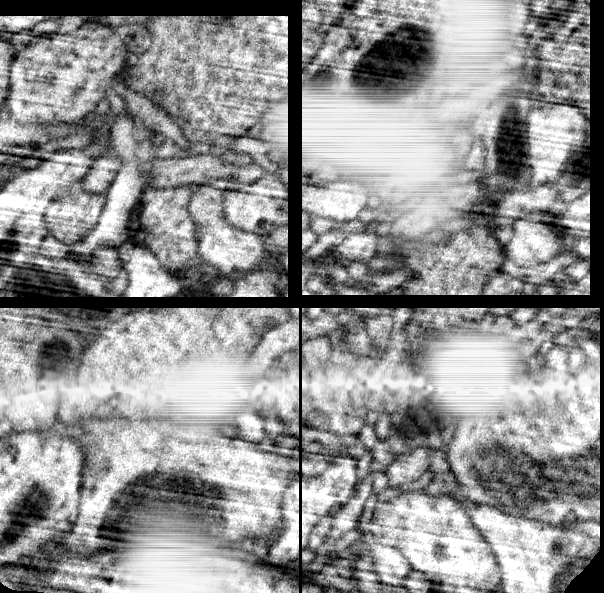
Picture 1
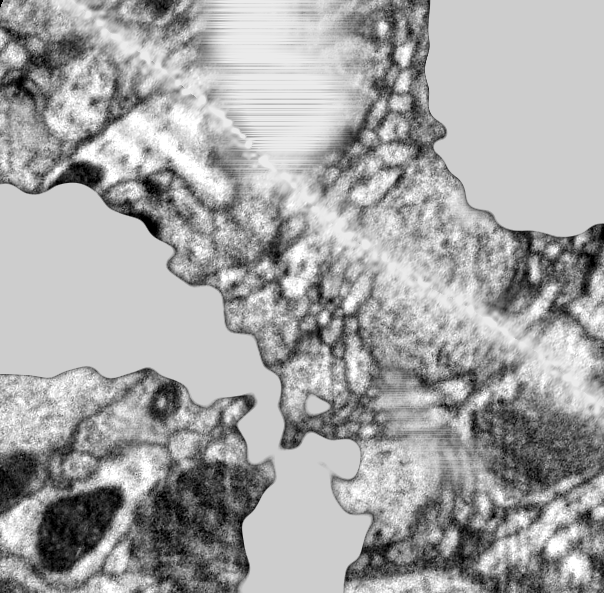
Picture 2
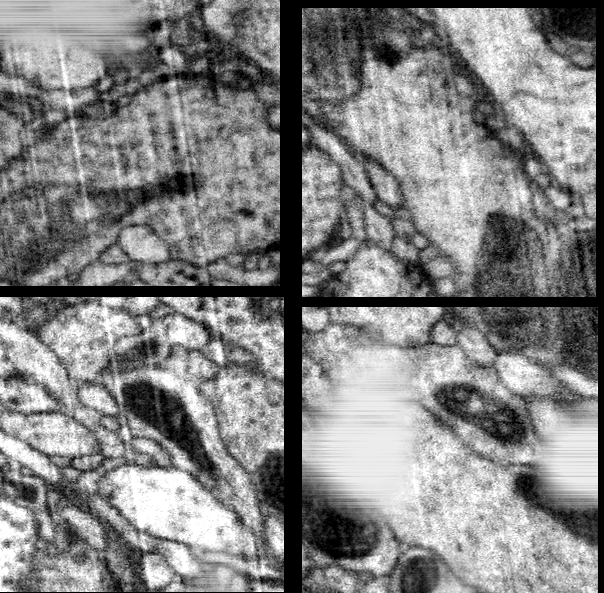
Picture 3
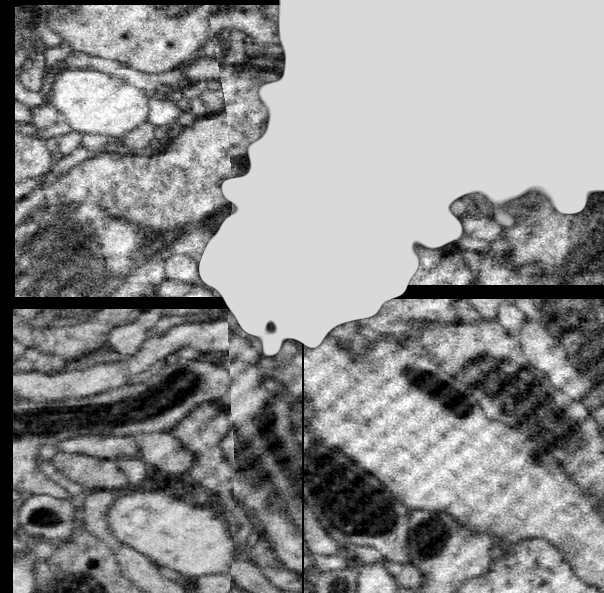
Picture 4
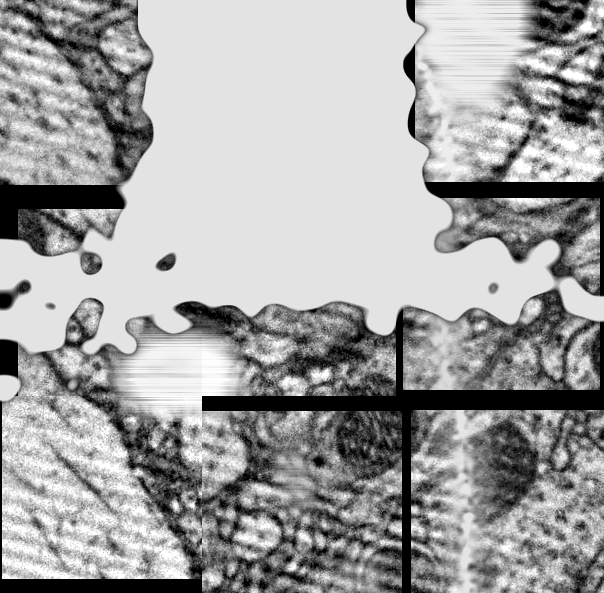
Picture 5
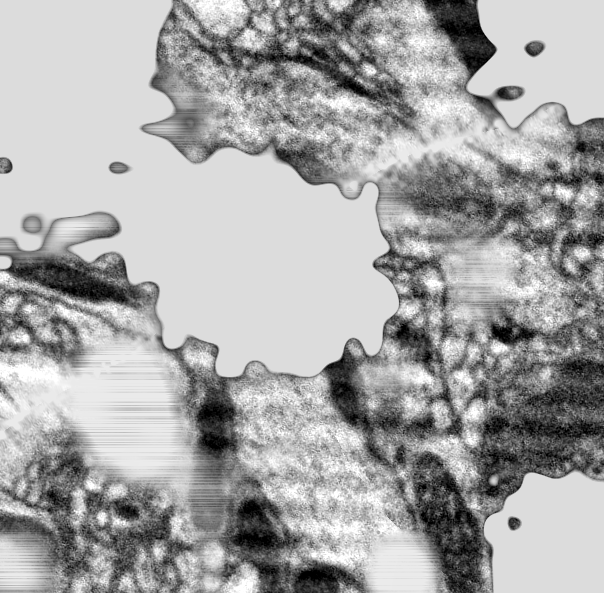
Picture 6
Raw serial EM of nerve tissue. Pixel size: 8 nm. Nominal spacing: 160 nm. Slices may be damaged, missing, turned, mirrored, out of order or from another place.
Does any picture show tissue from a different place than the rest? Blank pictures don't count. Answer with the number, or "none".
5

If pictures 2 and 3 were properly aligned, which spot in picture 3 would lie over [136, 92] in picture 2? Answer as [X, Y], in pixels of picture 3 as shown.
[166, 542]

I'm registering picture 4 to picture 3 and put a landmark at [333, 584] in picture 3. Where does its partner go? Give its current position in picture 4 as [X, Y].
[338, 553]

